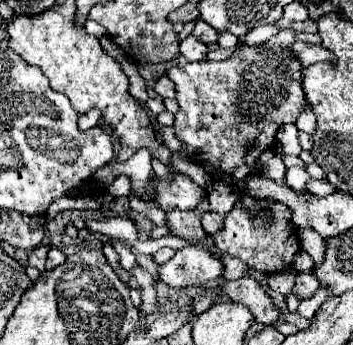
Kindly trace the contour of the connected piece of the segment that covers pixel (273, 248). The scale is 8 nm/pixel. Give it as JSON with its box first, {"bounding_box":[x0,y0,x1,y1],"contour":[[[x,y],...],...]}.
{"bounding_box":[212,199,300,273],"contour":[[[272,199],[270,211],[272,211],[270,219],[260,219],[260,217],[252,217],[246,207],[234,205],[234,209],[224,217],[224,227],[220,231],[212,233],[214,245],[222,253],[228,253],[228,255],[244,261],[250,269],[256,269],[262,273],[284,271],[286,267],[290,267],[294,263],[294,255],[300,249],[300,241],[296,235],[296,227],[290,219],[290,209]]]}

